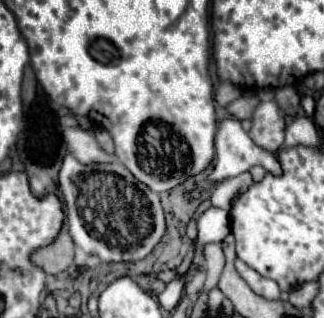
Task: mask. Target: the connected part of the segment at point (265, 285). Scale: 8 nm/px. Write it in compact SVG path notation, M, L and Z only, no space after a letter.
M236 259L236 271L240 273L240 277L252 287L254 293L266 297L266 299L280 299L280 287L276 281L262 277L258 271L254 271L252 267L248 267L242 259Z

